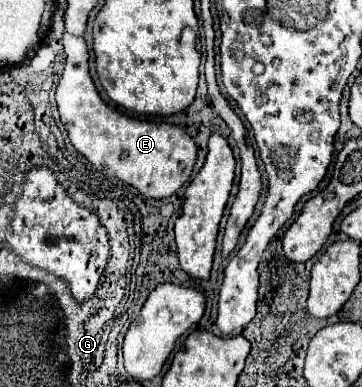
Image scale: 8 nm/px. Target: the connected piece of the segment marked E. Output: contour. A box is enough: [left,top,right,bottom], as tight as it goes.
[55,33,197,199]

